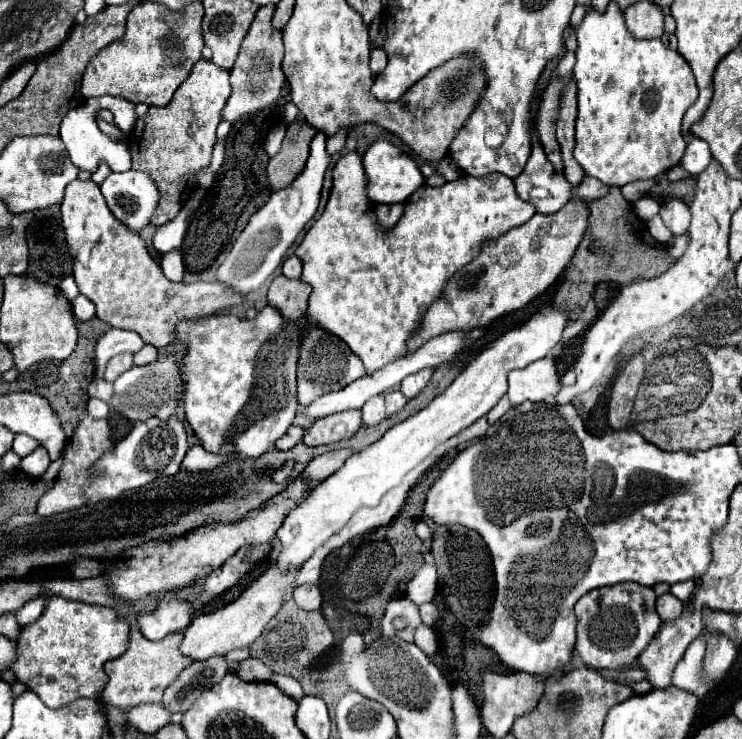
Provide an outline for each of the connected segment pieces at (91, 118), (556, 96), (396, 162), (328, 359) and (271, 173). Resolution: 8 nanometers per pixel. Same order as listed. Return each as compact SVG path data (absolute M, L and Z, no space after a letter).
M84 102L84 104L72 108L64 116L64 120L60 124L60 138L62 138L62 142L64 142L66 150L68 150L68 156L70 156L72 164L78 166L80 170L90 172L90 174L94 174L102 162L106 162L112 172L126 172L126 170L130 170L130 150L128 150L126 142L106 136L96 126L96 114L92 110L94 108L86 106L86 102Z
M566 52L562 60L558 62L556 70L552 72L546 88L542 90L540 96L540 108L536 114L536 134L540 138L540 144L548 156L548 160L554 164L558 172L562 172L562 156L560 156L560 146L556 140L554 132L554 120L560 110L560 96L572 78L572 68L574 68L574 52Z
M376 140L364 154L364 170L368 176L368 196L374 204L396 204L406 202L422 184L424 176L418 164L388 140Z
M314 324L308 326L302 350L300 350L300 360L298 360L298 402L300 406L308 406L316 396L322 396L326 392L340 390L354 380L362 378L366 374L366 368L362 360L350 352L350 348L336 336L324 332L322 328L316 328Z
M292 122L286 130L282 148L268 160L266 176L272 190L288 186L306 166L308 144L316 130L308 122Z

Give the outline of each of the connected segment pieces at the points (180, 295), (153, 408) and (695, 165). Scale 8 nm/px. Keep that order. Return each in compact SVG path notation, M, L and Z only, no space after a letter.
M92 180L68 184L62 200L62 226L68 252L74 260L74 278L80 294L96 306L96 316L122 330L134 330L146 344L164 348L174 340L176 324L210 316L226 306L238 306L244 298L218 282L172 282L152 260L144 240L120 224L106 206L100 186Z
M166 354L152 364L146 366L132 366L124 374L114 380L114 396L108 402L112 410L120 412L132 422L144 422L150 416L158 416L160 420L168 420L168 416L176 414L178 396L184 392L184 380L180 370L180 356Z
M694 138L694 140L686 146L686 152L684 152L680 164L682 164L690 174L698 176L700 172L704 172L704 168L706 168L710 162L712 162L712 154L710 154L708 144L706 144L704 140L700 140L700 138Z

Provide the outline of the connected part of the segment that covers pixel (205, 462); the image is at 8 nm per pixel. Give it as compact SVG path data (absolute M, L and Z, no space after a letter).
M200 444L192 446L188 450L188 456L182 460L182 468L190 472L200 472L200 470L212 470L218 468L220 464L226 464L228 460L234 460L230 456L212 456L212 452L206 452Z

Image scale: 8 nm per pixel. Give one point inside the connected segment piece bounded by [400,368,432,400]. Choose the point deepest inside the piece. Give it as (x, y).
(412, 385)

